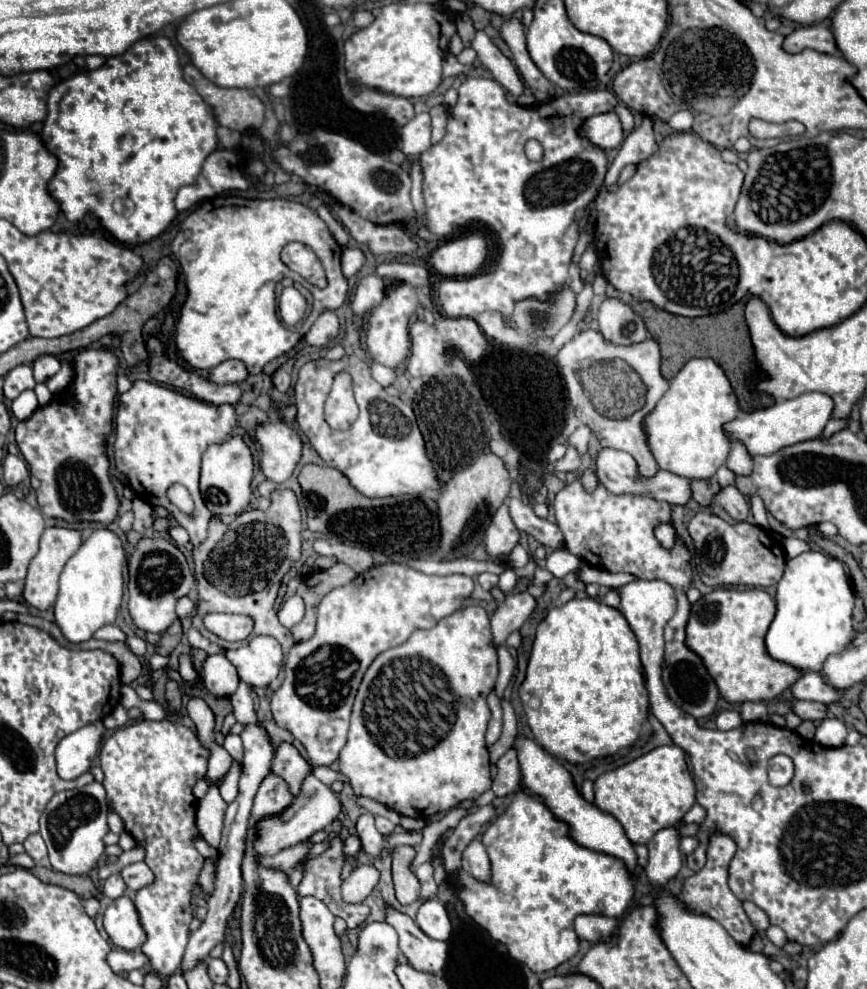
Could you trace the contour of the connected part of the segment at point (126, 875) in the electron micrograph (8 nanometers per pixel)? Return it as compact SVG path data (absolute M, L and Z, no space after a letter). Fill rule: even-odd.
M131 863L131 865L127 865L121 871L121 875L123 875L123 879L125 879L125 883L127 883L127 887L131 891L137 891L141 887L147 887L155 879L155 875L147 867L147 863Z

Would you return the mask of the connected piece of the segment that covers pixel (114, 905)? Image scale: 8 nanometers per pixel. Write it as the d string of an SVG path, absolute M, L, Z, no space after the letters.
M127 895L109 903L109 907L103 915L103 925L105 925L105 931L111 937L111 941L117 947L127 949L127 951L141 947L147 939L147 935L141 927L135 903Z

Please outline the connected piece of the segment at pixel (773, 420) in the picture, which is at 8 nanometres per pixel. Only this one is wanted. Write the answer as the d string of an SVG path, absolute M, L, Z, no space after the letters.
M803 393L793 399L779 401L767 409L739 413L733 421L723 425L723 433L727 433L729 441L741 441L751 457L755 455L771 455L787 445L795 445L807 439L815 439L821 435L825 423L831 419L833 401L825 393Z

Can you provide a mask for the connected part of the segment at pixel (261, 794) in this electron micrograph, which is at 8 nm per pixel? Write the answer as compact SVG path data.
M269 773L261 781L261 785L257 789L257 795L255 795L255 801L253 801L247 841L253 843L253 839L255 839L255 821L259 821L259 819L263 819L267 815L281 813L287 805L291 805L291 801L293 801L293 795L287 789L287 783L279 775Z

